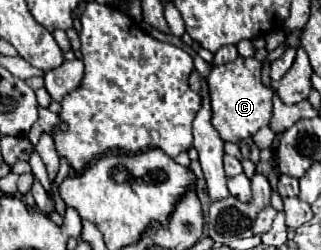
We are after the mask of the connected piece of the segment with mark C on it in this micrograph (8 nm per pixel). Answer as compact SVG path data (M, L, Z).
M238 56L234 62L214 66L208 76L210 104L212 104L212 126L222 140L242 142L250 134L256 134L262 126L268 126L272 116L272 90L260 80L262 64L256 58Z

